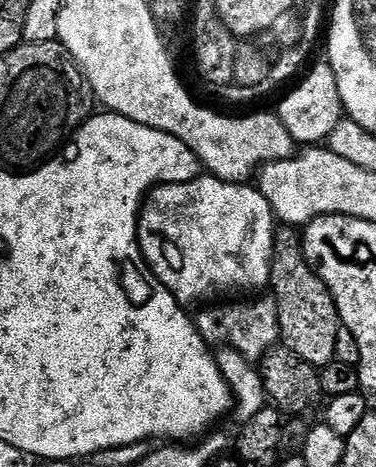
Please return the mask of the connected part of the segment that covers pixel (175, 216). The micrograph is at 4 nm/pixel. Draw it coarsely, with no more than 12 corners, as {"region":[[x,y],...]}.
{"region":[[255,186],[153,187],[144,260],[184,305],[267,288],[278,223]]}

